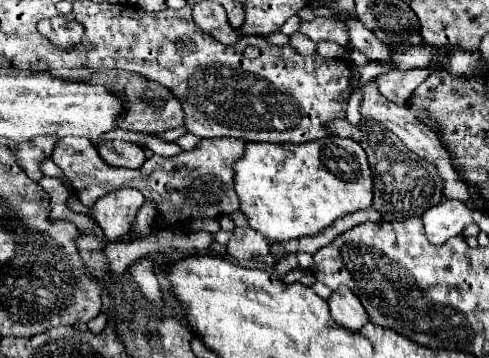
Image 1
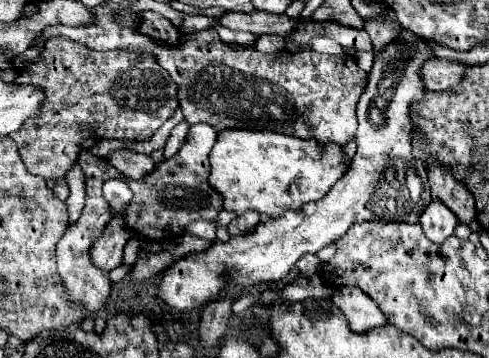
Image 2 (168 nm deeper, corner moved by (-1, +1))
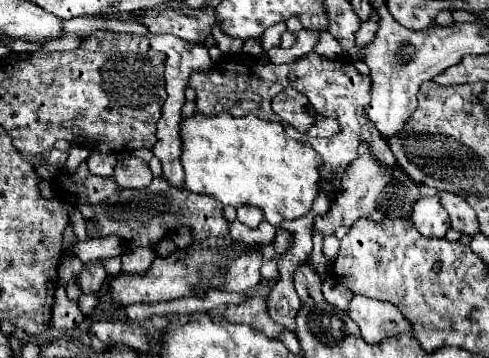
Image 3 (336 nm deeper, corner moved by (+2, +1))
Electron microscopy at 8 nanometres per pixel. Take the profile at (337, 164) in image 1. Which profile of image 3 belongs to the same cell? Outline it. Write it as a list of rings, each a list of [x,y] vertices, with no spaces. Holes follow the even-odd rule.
[[[194,114],[188,120],[182,120],[182,166],[184,166],[184,186],[186,190],[194,194],[208,194],[220,200],[224,206],[258,206],[264,212],[264,218],[278,226],[284,220],[294,220],[300,216],[306,216],[312,210],[314,198],[318,196],[318,184],[320,184],[320,166],[322,160],[318,154],[304,142],[298,142],[294,138],[288,138],[282,124],[266,122],[256,116],[242,116],[234,118],[230,114],[218,114],[218,116],[204,116]]]

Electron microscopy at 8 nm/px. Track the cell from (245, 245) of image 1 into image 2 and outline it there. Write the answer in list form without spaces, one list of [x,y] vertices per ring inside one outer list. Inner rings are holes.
[[[247,210],[245,214],[237,216],[227,228],[229,228],[229,234],[231,234],[231,236],[237,236],[237,234],[243,234],[243,232],[251,230],[251,228],[257,226],[257,224],[259,224],[259,214],[257,214],[257,210]]]

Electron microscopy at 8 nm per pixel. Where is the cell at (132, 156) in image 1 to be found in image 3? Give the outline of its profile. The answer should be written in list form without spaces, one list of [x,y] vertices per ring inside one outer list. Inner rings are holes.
[[[128,156],[120,160],[114,168],[114,180],[120,188],[146,188],[152,182],[152,172],[148,168],[148,162]]]

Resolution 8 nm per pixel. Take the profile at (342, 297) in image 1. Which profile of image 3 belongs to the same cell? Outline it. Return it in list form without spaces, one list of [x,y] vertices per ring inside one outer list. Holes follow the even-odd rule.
[[[354,294],[348,306],[348,316],[358,324],[366,342],[380,342],[396,334],[410,334],[410,322],[390,302]]]

